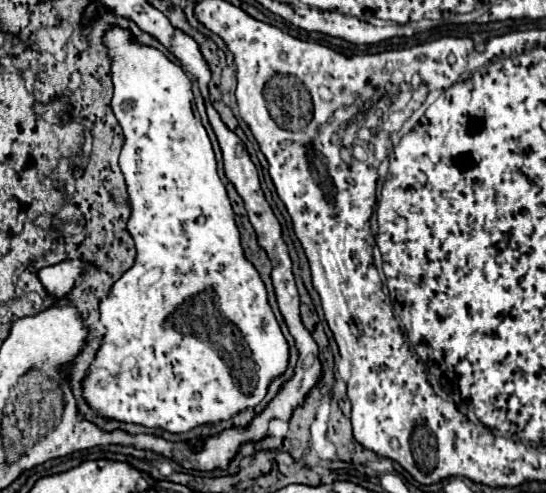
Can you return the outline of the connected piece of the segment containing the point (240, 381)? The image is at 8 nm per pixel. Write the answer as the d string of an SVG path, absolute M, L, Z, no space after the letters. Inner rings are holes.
M109 28L103 34L103 44L109 50L109 60L111 60L111 82L113 82L113 98L111 98L111 108L115 118L119 120L123 134L125 134L125 142L121 148L121 156L119 156L119 166L121 172L125 176L125 184L127 184L127 192L129 192L129 206L131 206L131 216L127 220L127 228L129 234L133 236L135 242L135 264L133 268L129 268L109 290L109 294L101 300L99 304L99 314L101 314L101 324L105 326L105 336L101 338L101 346L93 358L93 364L89 366L89 372L85 376L85 380L81 382L81 390L83 390L83 398L85 402L105 420L117 420L117 422L127 422L127 424L141 424L145 428L161 428L167 432L187 432L191 428L203 426L203 424L217 424L221 420L229 420L233 416L237 416L239 412L247 410L249 406L257 406L265 394L269 384L285 374L287 364L289 364L289 344L281 332L281 326L269 306L269 298L267 298L267 288L259 276L259 272L255 270L255 266L245 258L243 248L241 248L241 240L239 240L239 230L235 224L235 214L231 210L225 186L221 184L221 178L217 174L217 162L215 162L215 154L211 148L211 140L207 136L207 130L201 124L201 118L194 103L193 92L191 92L191 80L187 78L187 74L183 72L183 68L175 62L171 62L163 52L159 52L157 48L139 44L133 34L125 28ZM201 292L209 292L209 302L205 302L203 310L177 310L183 302L191 300L193 296L201 294Z

